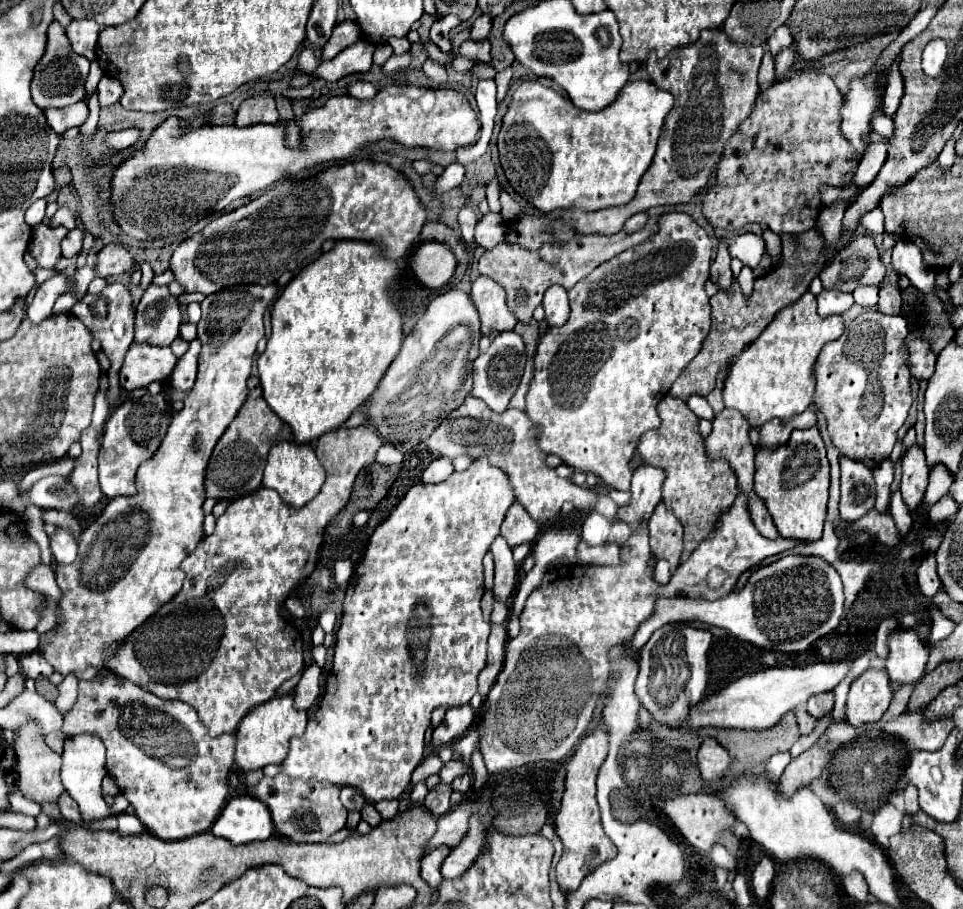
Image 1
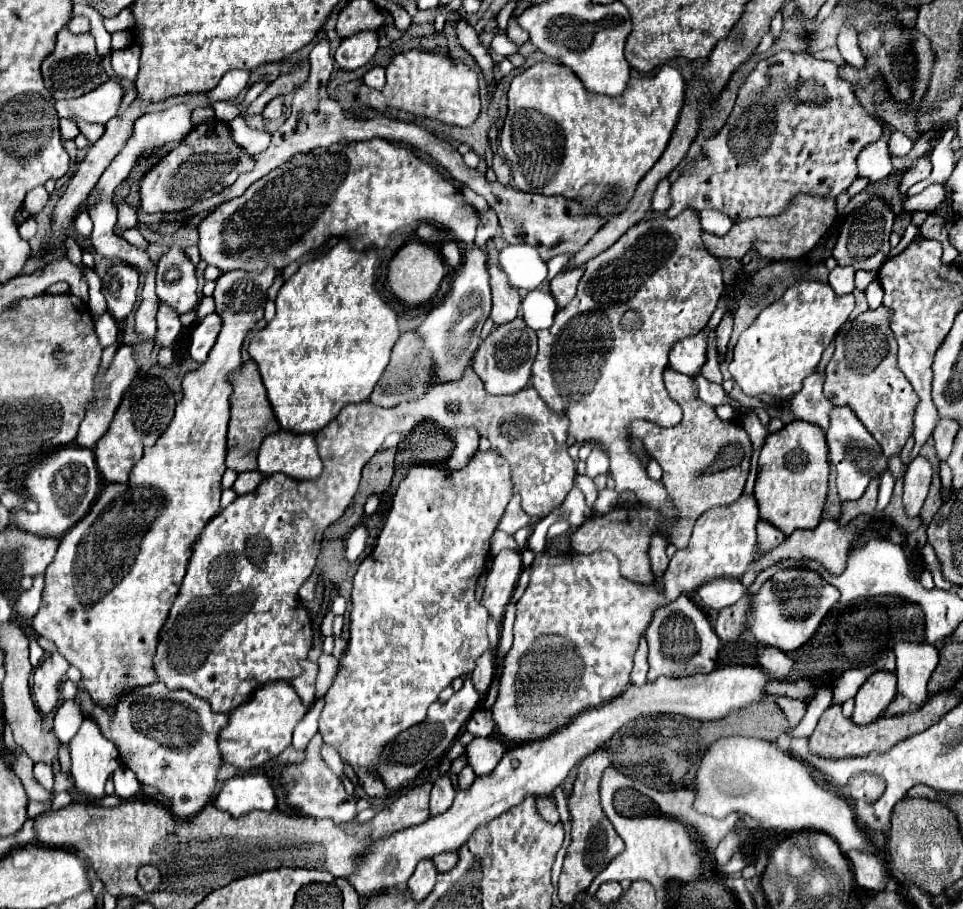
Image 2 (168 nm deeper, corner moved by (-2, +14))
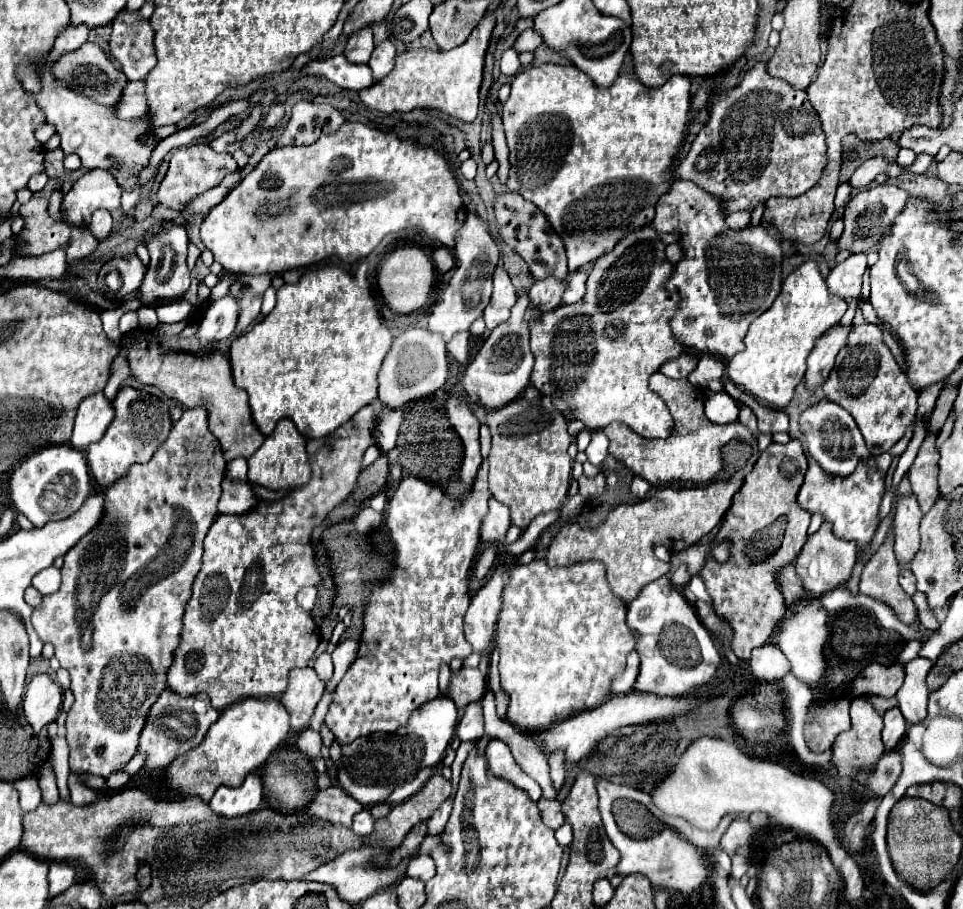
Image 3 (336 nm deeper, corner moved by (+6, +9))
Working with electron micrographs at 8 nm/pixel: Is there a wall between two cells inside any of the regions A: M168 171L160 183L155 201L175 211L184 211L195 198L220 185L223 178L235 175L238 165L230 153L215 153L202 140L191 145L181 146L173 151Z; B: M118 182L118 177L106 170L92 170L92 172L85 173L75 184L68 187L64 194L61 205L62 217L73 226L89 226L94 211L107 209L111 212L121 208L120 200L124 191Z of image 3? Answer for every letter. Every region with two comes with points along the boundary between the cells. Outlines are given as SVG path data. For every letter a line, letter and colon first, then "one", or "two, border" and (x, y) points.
A: one
B: one

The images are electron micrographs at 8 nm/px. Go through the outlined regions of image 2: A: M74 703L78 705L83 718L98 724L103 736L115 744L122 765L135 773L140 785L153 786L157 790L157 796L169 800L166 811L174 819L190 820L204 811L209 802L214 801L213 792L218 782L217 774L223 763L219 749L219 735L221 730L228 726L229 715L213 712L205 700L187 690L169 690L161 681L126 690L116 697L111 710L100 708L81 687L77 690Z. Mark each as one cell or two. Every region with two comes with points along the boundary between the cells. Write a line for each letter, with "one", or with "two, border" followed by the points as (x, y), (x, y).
A: one

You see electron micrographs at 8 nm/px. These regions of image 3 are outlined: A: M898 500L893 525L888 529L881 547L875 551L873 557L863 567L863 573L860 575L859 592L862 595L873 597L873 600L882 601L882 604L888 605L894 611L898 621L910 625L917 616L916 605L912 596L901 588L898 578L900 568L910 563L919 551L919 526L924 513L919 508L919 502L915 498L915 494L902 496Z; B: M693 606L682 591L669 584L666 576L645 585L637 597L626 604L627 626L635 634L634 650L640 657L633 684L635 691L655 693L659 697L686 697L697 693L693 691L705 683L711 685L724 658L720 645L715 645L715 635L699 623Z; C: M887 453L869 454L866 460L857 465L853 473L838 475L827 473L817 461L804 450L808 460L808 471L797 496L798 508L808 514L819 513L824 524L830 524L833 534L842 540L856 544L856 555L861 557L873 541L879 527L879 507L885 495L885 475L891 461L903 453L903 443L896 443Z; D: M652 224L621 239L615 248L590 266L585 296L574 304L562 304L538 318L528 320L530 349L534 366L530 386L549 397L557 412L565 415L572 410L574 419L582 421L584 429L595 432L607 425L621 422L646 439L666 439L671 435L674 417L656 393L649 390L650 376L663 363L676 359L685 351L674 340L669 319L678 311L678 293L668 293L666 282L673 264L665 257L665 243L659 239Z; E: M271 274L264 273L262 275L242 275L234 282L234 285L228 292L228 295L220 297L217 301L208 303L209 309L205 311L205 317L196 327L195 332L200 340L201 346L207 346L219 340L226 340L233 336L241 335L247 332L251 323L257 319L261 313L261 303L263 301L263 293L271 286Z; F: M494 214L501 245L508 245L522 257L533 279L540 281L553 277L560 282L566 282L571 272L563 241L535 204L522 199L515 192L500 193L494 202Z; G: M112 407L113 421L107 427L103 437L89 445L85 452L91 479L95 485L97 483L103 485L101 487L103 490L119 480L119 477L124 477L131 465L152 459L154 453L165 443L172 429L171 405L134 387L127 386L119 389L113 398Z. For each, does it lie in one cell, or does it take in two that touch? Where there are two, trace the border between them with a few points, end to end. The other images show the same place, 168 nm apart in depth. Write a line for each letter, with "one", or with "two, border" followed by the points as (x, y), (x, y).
A: two, border (893, 525), (895, 533), (893, 553), (896, 561), (901, 566)
B: one
C: one
D: one
E: two, border (228, 294), (231, 293), (236, 298), (240, 309), (233, 335)
F: one
G: one

